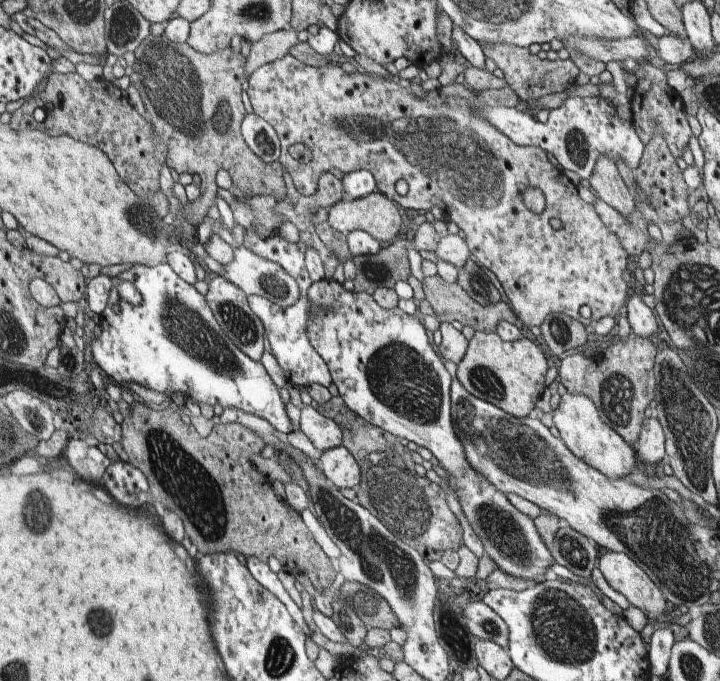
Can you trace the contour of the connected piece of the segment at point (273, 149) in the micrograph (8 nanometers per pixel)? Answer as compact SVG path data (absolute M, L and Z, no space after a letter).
M250 112L242 119L242 138L248 148L264 162L273 163L281 157L281 142L274 127L261 116Z

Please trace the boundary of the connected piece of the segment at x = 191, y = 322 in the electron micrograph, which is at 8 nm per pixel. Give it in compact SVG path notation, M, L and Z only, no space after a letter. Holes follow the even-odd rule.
M167 262L153 267L134 265L130 270L111 279L113 285L109 294L109 303L101 314L99 327L102 333L92 342L91 350L94 365L101 368L107 381L114 382L122 388L128 388L128 383L132 380L144 388L151 388L158 392L182 393L197 403L205 402L214 405L218 402L224 409L236 407L244 412L258 415L284 434L294 430L294 424L286 415L285 402L281 394L278 394L276 384L264 370L264 365L260 364L260 361L251 359L224 334L209 304L204 300L204 296L198 294L192 284L182 280ZM136 274L138 274L138 280L142 282L142 288L138 286L138 290L144 296L144 302L140 306L132 306L131 303L118 296L117 285L124 280L134 284ZM115 304L120 308L118 312L112 309Z

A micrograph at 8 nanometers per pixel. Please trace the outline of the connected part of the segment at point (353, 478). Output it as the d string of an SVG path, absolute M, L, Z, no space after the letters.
M343 444L324 451L318 464L322 472L338 488L352 488L356 490L357 486L362 482L360 468L358 468L359 462Z

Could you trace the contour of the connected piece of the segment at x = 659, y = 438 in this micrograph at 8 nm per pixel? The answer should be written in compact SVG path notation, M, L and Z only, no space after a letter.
M658 418L644 419L634 448L639 464L661 466L662 460L666 459L665 434Z

